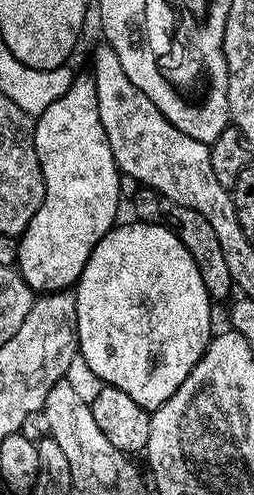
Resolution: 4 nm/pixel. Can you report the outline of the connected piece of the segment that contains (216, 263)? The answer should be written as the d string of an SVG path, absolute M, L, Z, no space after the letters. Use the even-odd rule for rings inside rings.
M141 187L137 191L133 201L134 218L138 222L157 224L167 230L171 230L181 243L185 245L185 248L191 253L195 263L197 263L197 269L201 273L201 279L209 295L223 293L229 297L233 291L234 281L232 276L229 275L229 267L226 266L221 243L218 242L217 235L213 227L210 226L209 221L200 212L193 211L192 208L185 207L184 204L179 204L175 200L160 195L155 189Z

